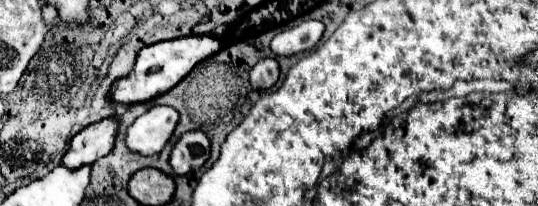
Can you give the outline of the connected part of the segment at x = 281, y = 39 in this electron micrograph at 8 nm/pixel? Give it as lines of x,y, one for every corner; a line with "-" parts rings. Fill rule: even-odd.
304,21
292,29
286,29
282,33
278,33
272,43
270,49
276,55
296,55
296,53
304,53
308,49
312,49
320,37
324,33
324,25
320,21

